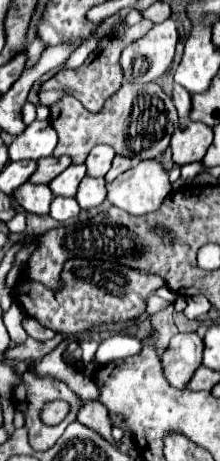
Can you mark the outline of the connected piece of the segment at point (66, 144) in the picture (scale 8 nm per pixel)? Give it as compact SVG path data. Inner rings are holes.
M124 83L118 93L114 93L98 113L88 113L86 107L72 95L64 95L58 103L50 107L50 123L58 133L58 145L54 149L54 157L68 155L72 163L80 165L86 161L92 147L104 143L110 145L116 155L138 157L138 159L156 159L170 145L170 137L178 127L178 113L168 97L156 83L148 85L132 85ZM148 109L148 125L146 123Z

